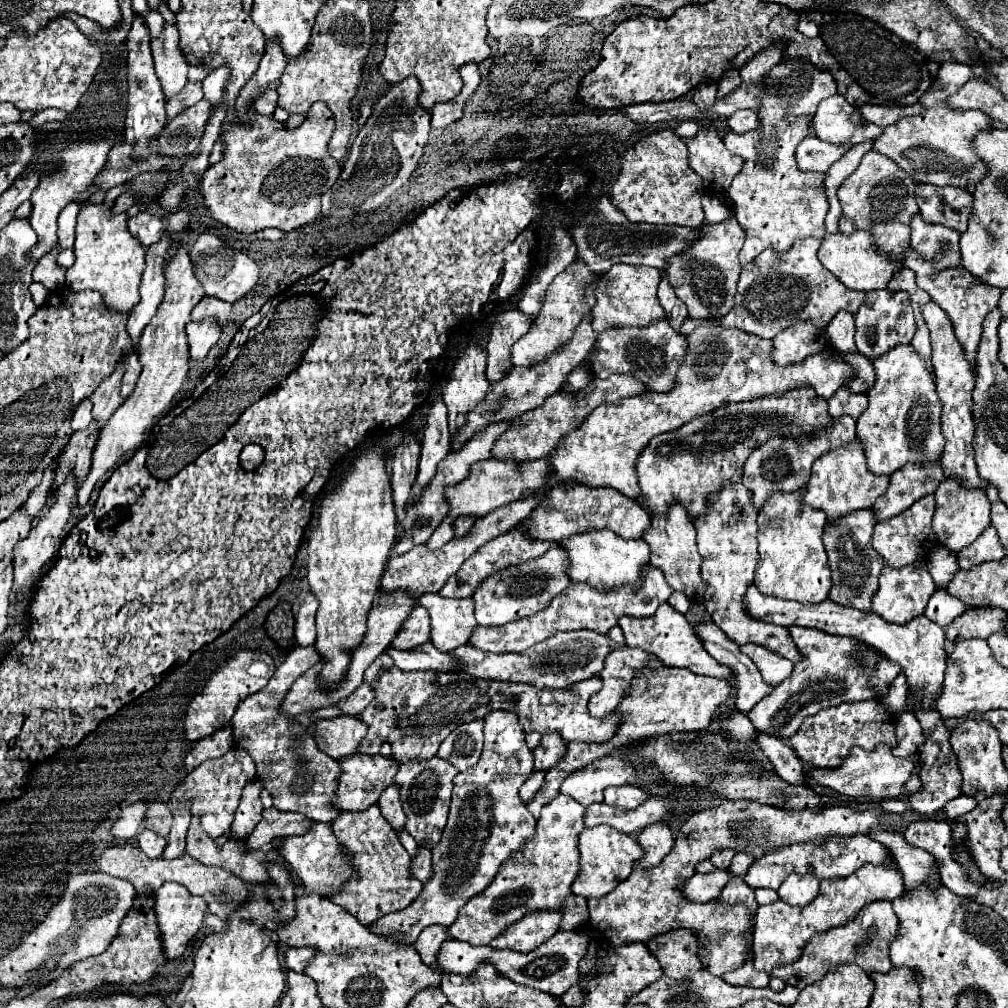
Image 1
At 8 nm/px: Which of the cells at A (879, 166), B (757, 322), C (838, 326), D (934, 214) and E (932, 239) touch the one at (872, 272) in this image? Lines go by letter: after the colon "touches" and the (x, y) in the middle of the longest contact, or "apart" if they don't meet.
A: touches (877, 248)
B: touches (833, 273)
C: apart
D: apart
E: apart

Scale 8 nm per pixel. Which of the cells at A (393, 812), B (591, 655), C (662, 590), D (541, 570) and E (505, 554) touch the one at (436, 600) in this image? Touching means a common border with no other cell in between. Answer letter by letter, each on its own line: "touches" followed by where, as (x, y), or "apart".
A: apart
B: touches (460, 647)
C: touches (473, 632)
D: touches (474, 611)
E: touches (453, 597)

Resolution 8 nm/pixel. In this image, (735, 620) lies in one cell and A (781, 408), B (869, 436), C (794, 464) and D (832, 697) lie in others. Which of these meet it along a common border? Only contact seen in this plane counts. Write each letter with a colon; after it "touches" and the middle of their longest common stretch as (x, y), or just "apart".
A: touches (714, 494)
B: apart
C: touches (750, 494)
D: touches (795, 645)

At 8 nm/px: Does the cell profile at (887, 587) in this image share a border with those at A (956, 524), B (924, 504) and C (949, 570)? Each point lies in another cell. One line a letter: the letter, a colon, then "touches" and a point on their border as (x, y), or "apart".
A: apart
B: touches (903, 565)
C: touches (930, 573)

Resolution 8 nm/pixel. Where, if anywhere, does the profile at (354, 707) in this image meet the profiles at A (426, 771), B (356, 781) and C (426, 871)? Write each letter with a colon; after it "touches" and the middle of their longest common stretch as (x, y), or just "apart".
A: apart
B: apart
C: apart

